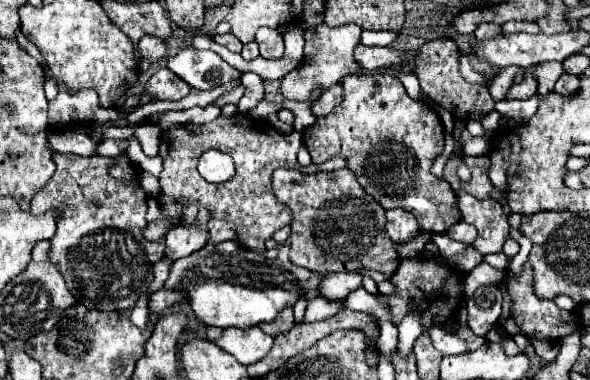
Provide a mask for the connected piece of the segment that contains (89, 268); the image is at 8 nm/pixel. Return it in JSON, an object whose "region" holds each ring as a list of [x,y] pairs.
{"region":[[[52,150],[52,158],[56,164],[54,176],[46,182],[44,190],[40,190],[32,198],[32,214],[40,214],[46,210],[58,210],[58,230],[52,236],[52,262],[58,264],[68,290],[76,296],[78,302],[88,306],[90,310],[128,310],[134,308],[142,294],[148,294],[150,282],[154,280],[152,268],[158,260],[162,260],[166,238],[158,242],[150,242],[144,238],[146,230],[146,210],[148,210],[148,194],[140,184],[140,174],[136,172],[130,180],[116,180],[110,176],[110,166],[114,158],[110,156],[76,156],[62,154]]]}

